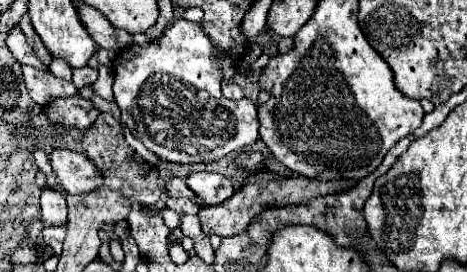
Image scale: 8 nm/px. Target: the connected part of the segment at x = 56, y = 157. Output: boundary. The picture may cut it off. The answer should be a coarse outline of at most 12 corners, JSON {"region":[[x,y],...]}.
{"region":[[56,147],[50,165],[70,193],[102,185],[98,169],[78,151]]}

